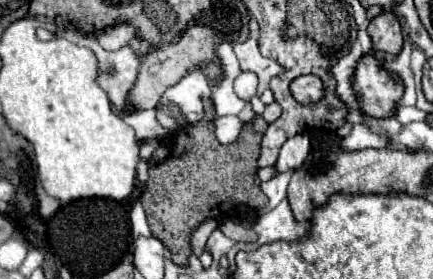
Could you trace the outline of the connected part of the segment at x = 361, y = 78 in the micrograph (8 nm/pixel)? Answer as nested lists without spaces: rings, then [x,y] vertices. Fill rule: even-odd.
[[[361,60],[353,80],[357,96],[361,96],[361,110],[373,118],[393,116],[395,102],[401,98],[401,84],[397,84],[381,66],[379,60]]]

